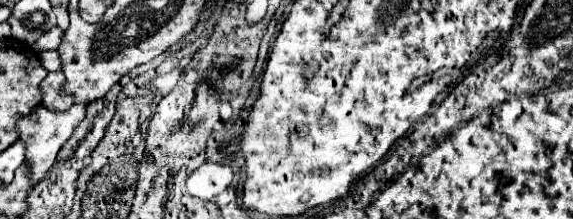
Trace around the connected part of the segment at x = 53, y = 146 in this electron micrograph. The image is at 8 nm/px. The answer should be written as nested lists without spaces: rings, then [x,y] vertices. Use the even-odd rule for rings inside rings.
[[[44,105],[36,107],[36,111],[30,111],[28,115],[24,115],[24,119],[18,121],[18,131],[20,131],[20,139],[26,143],[26,161],[32,163],[32,181],[38,183],[48,171],[50,167],[56,163],[56,155],[62,149],[62,145],[70,139],[72,131],[78,127],[80,119],[84,119],[86,115],[86,105],[72,105],[68,111],[48,111],[44,109]]]

